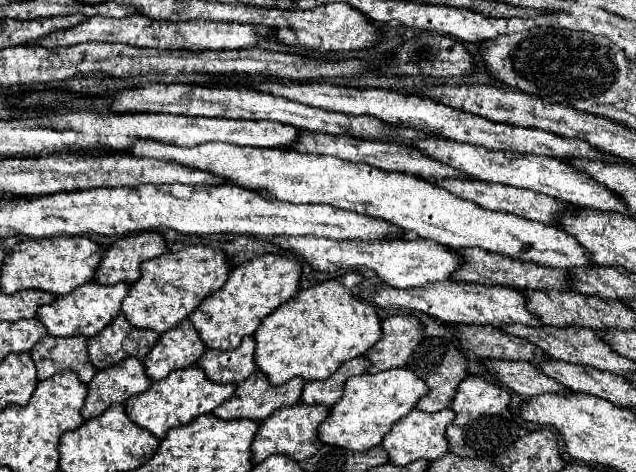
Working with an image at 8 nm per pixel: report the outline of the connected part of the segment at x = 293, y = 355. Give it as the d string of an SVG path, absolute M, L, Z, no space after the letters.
M350 271L298 291L288 303L272 311L254 333L258 369L264 371L274 385L282 385L294 377L304 377L306 381L328 379L344 361L362 357L374 347L382 337L382 319L376 307L366 307L366 301L356 295L354 289L362 281L362 273Z

